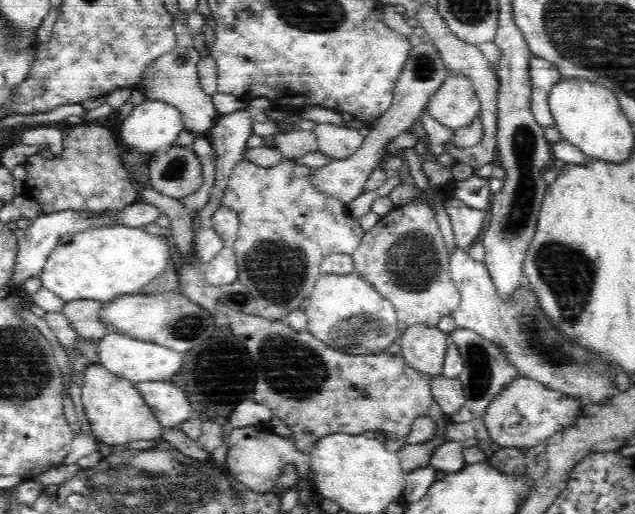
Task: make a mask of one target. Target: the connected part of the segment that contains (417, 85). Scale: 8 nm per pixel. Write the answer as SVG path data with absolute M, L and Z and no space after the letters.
M420 43L412 47L397 79L392 105L373 124L362 147L356 150L355 154L341 160L333 159L328 165L316 169L314 182L318 184L318 190L324 191L326 195L338 196L340 202L354 201L364 191L368 176L385 156L386 146L402 132L412 129L412 124L420 117L420 111L426 107L429 97L439 88L447 75L448 71L435 45Z

